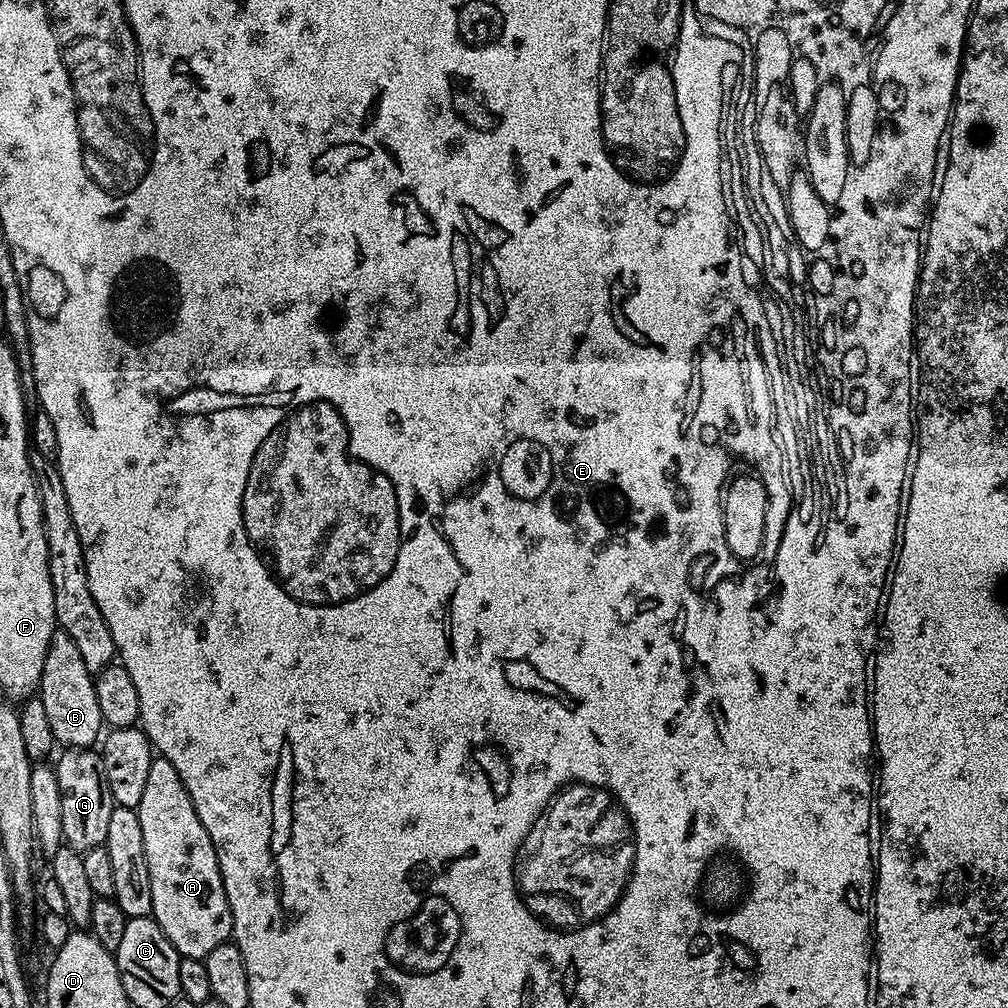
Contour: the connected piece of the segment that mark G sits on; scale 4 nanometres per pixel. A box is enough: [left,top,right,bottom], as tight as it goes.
[55,748,114,854]

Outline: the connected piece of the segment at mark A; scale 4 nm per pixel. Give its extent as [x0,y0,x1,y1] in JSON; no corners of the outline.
[136,758,232,960]

